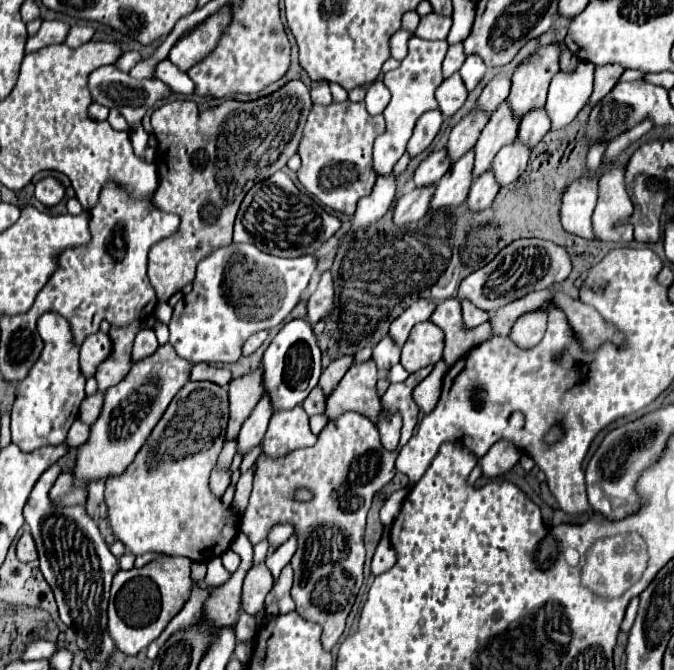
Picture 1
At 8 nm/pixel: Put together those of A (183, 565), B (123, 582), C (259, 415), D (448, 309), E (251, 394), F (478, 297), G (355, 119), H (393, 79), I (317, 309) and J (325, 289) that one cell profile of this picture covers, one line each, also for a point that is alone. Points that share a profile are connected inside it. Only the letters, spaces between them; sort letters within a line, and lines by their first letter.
A B
C
D
E
F
G
H
I J

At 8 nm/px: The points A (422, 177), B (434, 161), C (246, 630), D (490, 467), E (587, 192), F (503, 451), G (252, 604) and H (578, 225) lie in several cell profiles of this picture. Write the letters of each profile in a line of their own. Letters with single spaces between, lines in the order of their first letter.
A B
C
D F
E H
G

